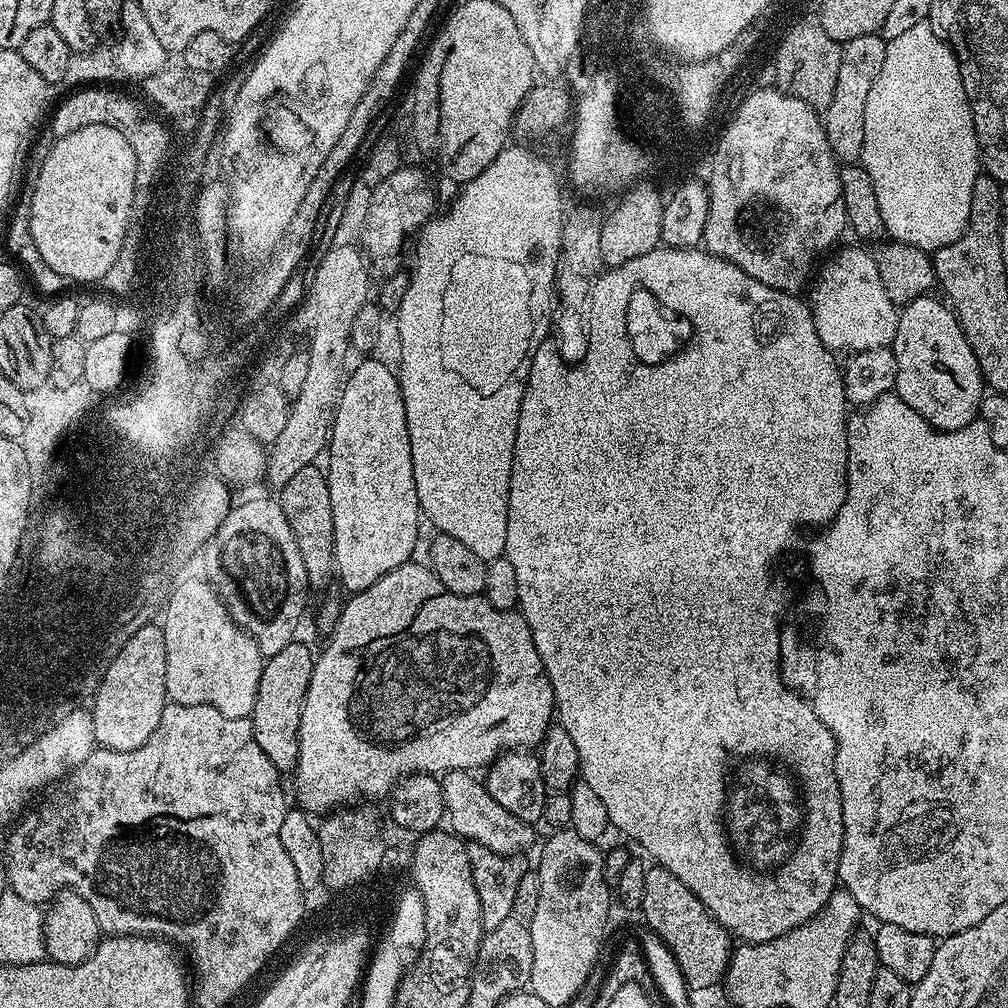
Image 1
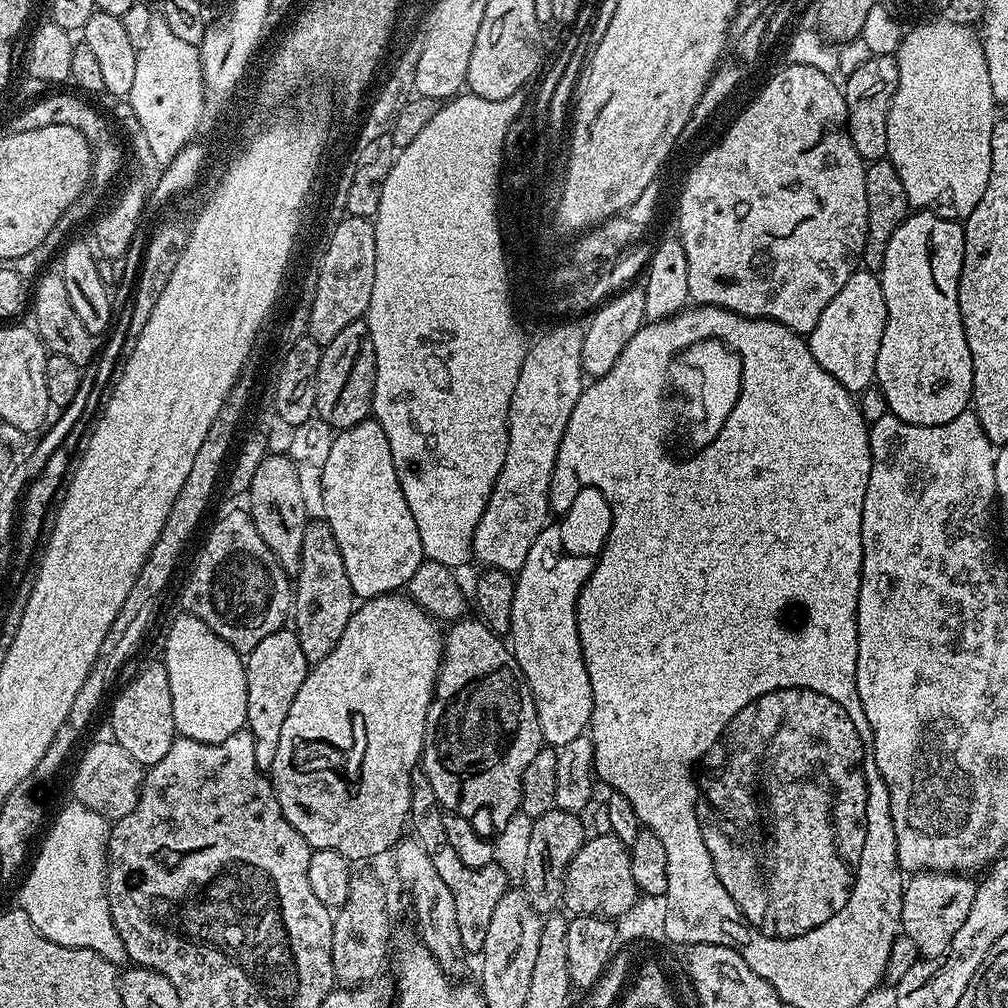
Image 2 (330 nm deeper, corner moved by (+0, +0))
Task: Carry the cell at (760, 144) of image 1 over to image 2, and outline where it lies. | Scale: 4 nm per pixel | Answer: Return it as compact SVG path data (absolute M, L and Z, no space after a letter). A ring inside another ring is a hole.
M789 68L787 72L780 73L776 80L772 84L768 85L767 91L764 91L764 95L760 96L760 99L756 100L752 104L748 112L744 113L744 116L740 117L739 123L735 128L728 133L727 139L720 144L719 148L716 148L711 155L704 159L703 163L700 163L699 167L695 169L695 175L691 178L691 183L688 184L688 189L684 193L684 208L678 212L678 219L680 219L680 233L678 233L678 239L680 244L683 245L686 250L686 266L688 267L688 295L693 301L701 304L719 304L721 308L730 308L733 312L739 312L741 316L755 316L757 318L763 318L766 320L777 320L778 323L784 324L790 330L799 332L801 334L809 334L814 330L814 326L817 325L819 318L822 315L826 306L831 304L831 300L842 289L842 286L846 285L847 279L850 278L854 269L861 263L864 255L864 243L868 237L868 207L866 206L866 174L864 169L866 167L866 161L863 160L858 154L858 150L854 150L854 142L850 138L848 133L848 107L844 101L844 93L841 85L837 81L831 83L828 82L816 71L812 71L812 68Z

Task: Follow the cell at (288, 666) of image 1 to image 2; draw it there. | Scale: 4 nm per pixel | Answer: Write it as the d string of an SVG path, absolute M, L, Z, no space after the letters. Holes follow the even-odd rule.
M281 630L262 638L262 642L247 653L244 665L248 715L246 728L254 738L254 758L260 771L265 774L271 773L286 714L290 714L290 705L294 703L302 682L306 682L309 667L306 654L302 654L302 642L292 630Z

